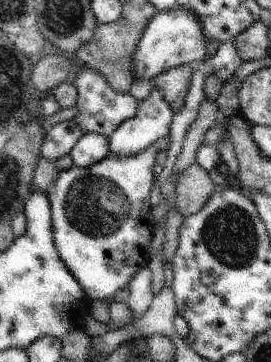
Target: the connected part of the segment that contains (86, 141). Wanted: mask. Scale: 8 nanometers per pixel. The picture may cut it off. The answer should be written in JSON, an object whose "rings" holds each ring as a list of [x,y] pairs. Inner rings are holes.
{"rings":[[[86,133],[70,151],[74,167],[86,169],[92,167],[108,156],[110,140],[98,133]]]}

